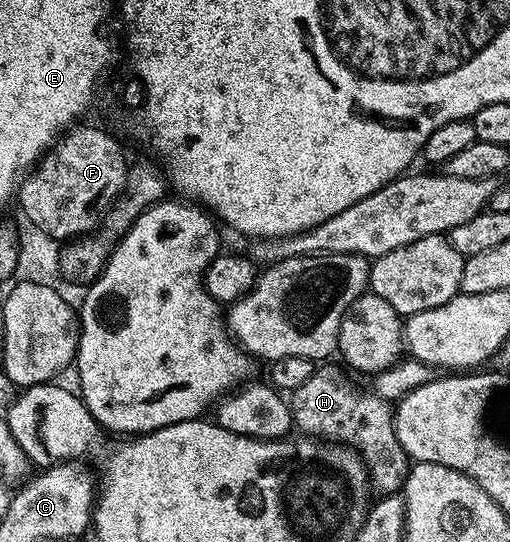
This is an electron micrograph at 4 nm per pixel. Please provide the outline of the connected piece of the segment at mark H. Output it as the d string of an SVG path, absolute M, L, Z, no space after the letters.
M317 367L316 373L310 378L310 382L305 382L303 386L298 386L298 390L291 393L290 403L292 406L292 423L303 435L315 436L319 439L329 441L333 444L343 444L349 448L356 449L360 459L368 468L368 478L373 489L377 488L380 494L396 494L404 487L404 479L408 476L410 458L404 453L402 442L398 442L398 434L394 426L393 401L384 400L371 390L363 392L360 388L351 388L348 380L336 368Z

